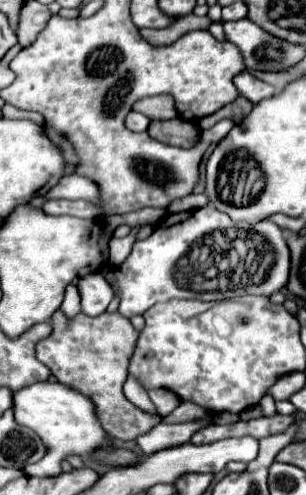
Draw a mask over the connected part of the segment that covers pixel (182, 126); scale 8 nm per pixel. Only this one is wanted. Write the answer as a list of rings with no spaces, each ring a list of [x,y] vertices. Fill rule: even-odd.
[[[173,118],[173,120],[153,120],[149,126],[149,136],[179,148],[193,148],[199,140],[199,128],[185,120],[185,118]]]

